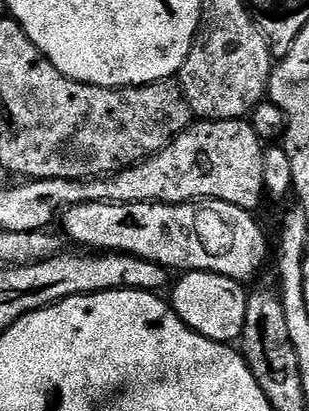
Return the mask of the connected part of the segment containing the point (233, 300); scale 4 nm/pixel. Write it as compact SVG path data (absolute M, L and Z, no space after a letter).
M187 271L179 274L177 279L178 284L174 292L173 287L169 292L168 302L188 329L217 343L230 345L241 340L248 291L242 288L245 286L239 280L211 271Z

